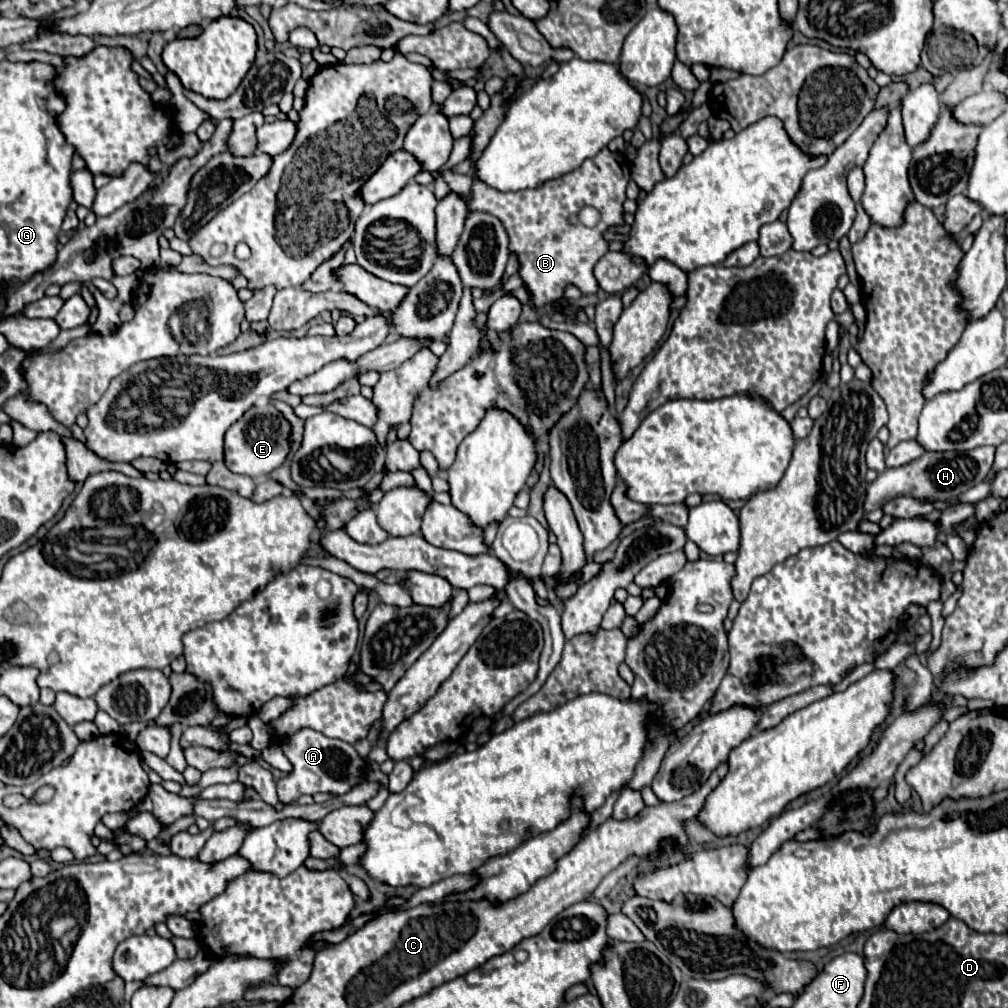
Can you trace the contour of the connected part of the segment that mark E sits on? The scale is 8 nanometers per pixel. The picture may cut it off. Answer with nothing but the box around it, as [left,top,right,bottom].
[225,402,291,478]

